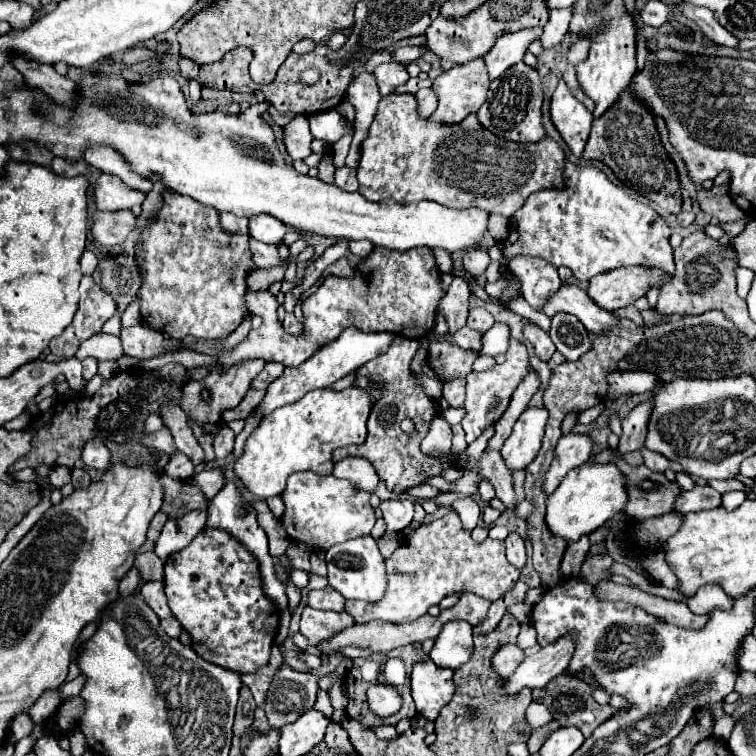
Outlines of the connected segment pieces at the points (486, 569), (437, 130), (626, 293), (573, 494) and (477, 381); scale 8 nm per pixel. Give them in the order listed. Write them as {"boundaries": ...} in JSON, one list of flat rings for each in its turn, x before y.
{"boundaries":[[[454,509,444,517,422,525,414,535,404,539,404,543,386,559,388,569,388,589,380,603,346,601,346,611,356,617,356,623,366,623,372,619,410,623,422,617,430,605,438,605,446,595,472,591,484,599,496,601,520,577,520,571,506,559,504,541,486,539,484,543,474,543,470,533,462,529,462,521]],[[412,93,382,97,368,137,360,147,360,193,368,201,394,199,416,203,432,199,448,207,480,207,512,217,530,193,558,187,564,171,562,147,544,137,540,143,512,143,480,127,476,115,462,123,436,123,420,117]],[[620,267,620,269,612,269,604,275,596,275,590,281,588,287,588,295,606,311,618,311,622,307,632,305,636,299,644,297,652,287,662,287,668,279,672,279,672,275,664,275,662,271,656,271,656,267]],[[586,463,578,469,572,469,560,487,548,497,548,509,546,509,546,523,548,529,562,539,576,541,582,535,588,535,602,527,608,519,618,515,624,505,628,503,628,491,626,491,626,477,620,473,620,469,614,463]],[[512,339,510,349,506,353,506,361,502,365,494,365,488,371,470,373,466,377,466,381,468,381,466,383,466,401,464,401,466,415,462,419,462,427,466,431,468,443,476,441,490,425,494,425,500,419,500,415,504,415,504,411,508,409,508,403,512,399,512,393,524,379,524,373,528,373,530,369,532,369,532,365,530,365,530,355,528,355,526,345,520,343,518,339]]]}

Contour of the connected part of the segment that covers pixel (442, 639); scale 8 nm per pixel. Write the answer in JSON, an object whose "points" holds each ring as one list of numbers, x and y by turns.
{"points":[[450,621,444,625,440,635,436,637,430,659,448,669,458,669,472,657,474,637,472,625,464,621]]}

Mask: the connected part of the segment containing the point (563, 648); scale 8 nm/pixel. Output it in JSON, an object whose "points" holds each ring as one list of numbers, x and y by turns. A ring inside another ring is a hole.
{"points":[[564,635,558,643,550,643,538,653,528,655,516,673,506,679,506,693,518,693,524,687,542,689,550,679,568,669,568,659,572,659,572,635]]}

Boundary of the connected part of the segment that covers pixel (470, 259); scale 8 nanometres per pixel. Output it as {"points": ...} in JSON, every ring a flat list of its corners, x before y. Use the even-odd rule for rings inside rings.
{"points":[[474,249,464,255,464,267,472,277,484,275,488,265,490,265,490,257,488,257,486,249]]}

